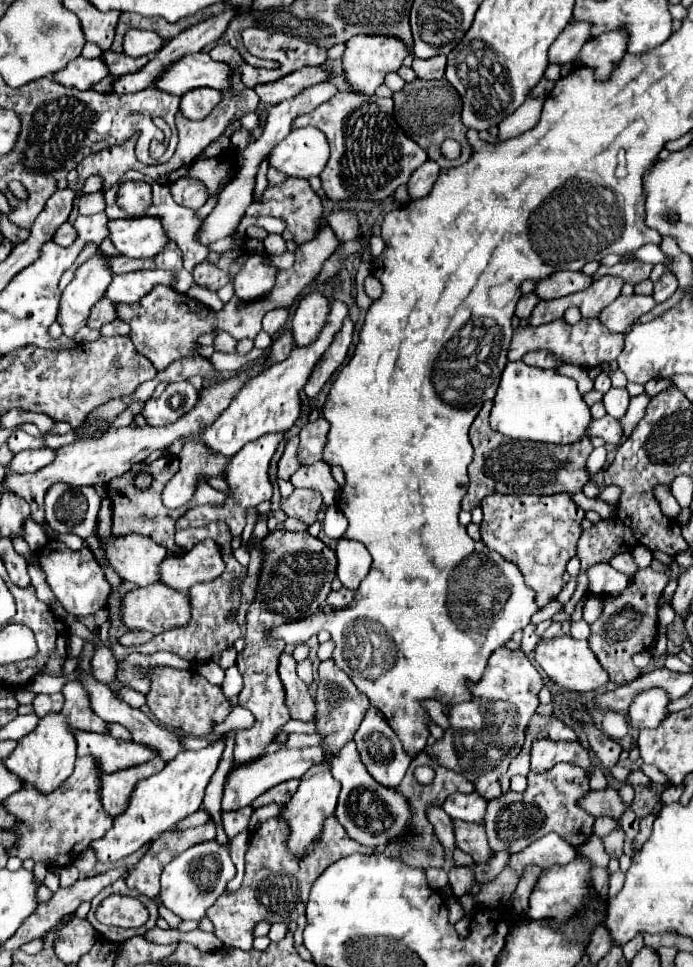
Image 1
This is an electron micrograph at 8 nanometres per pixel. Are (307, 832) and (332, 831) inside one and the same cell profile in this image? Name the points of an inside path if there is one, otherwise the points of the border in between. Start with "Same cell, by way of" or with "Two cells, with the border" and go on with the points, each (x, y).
Two cells, with the border (305, 852), (305, 848), (315, 844), (317, 841), (327, 816), (335, 814)

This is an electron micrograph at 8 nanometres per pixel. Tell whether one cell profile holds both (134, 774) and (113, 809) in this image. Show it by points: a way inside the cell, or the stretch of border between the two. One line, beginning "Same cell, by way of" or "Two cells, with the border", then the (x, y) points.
Same cell, by way of (120, 793)

